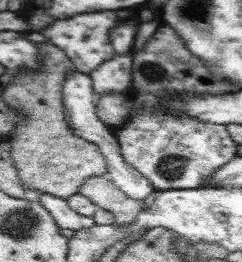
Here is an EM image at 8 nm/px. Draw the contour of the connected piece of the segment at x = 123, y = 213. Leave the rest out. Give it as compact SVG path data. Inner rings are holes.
M107 176L87 178L78 193L88 197L99 208L110 210L115 216L115 226L130 226L137 222L144 202L128 198Z

